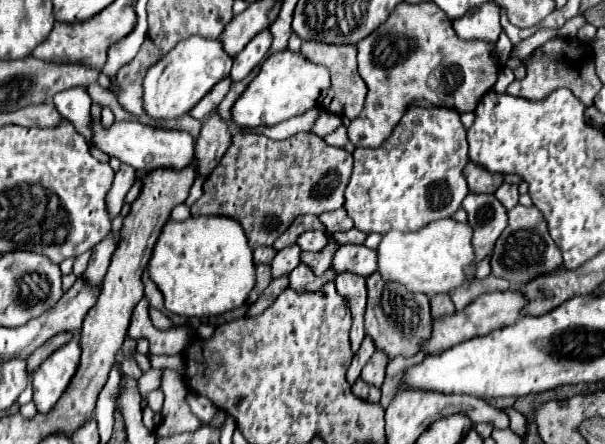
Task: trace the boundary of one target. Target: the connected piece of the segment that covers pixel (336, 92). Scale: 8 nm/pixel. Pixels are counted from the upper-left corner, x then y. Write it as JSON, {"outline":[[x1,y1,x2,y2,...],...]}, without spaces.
{"outline":[[304,41,302,43,302,55,314,63,320,63,324,67,328,67,330,71,330,91,324,99,324,107,326,111,334,113,334,115,344,115,348,119,354,119,362,109,364,109,364,99,366,99,366,83,364,79,358,75,358,63,356,63,356,45,322,45,318,41]]}

